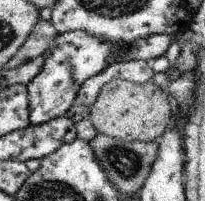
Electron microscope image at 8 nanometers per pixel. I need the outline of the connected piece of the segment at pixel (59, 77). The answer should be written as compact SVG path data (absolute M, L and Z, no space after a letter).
M72 30L54 37L52 45L43 53L44 63L40 73L33 77L27 86L31 99L30 125L42 125L52 119L66 116L66 111L76 99L80 86L88 78L98 75L113 63L128 60L150 61L164 56L174 37L168 34L148 35L144 39L136 39L130 45L112 43L100 35L92 35L84 30Z

